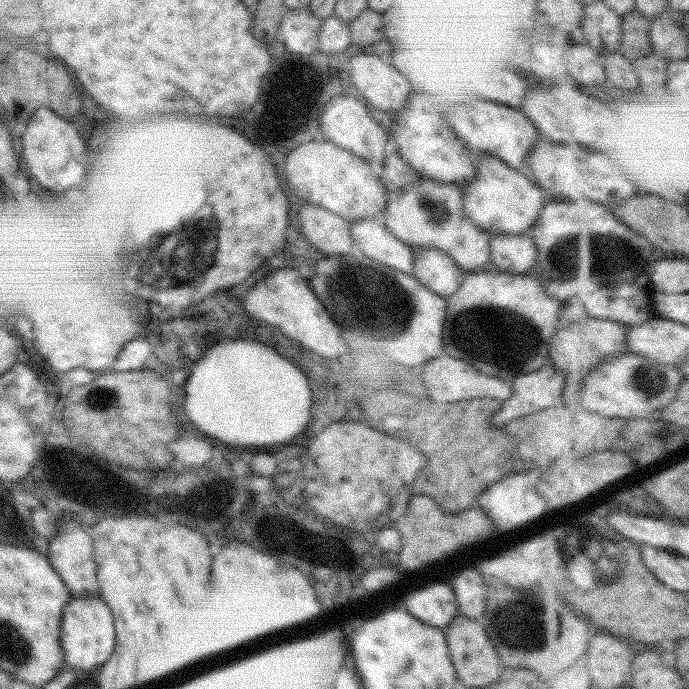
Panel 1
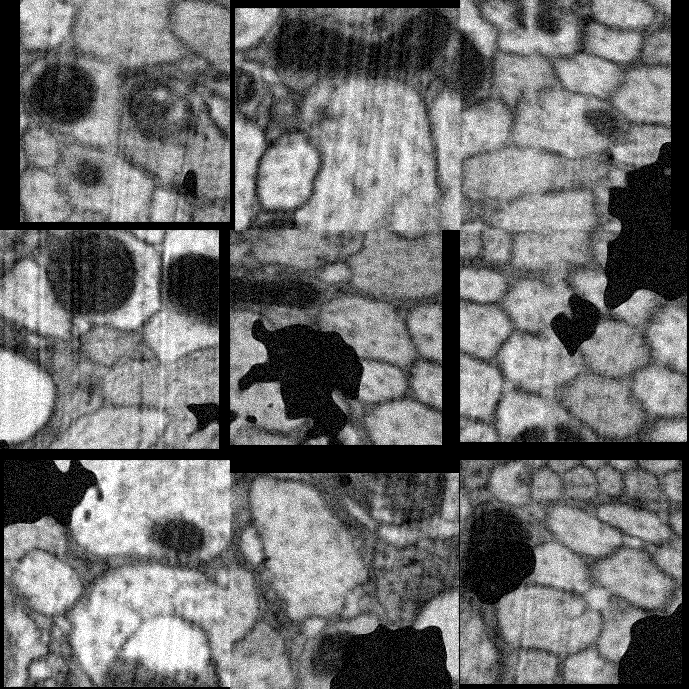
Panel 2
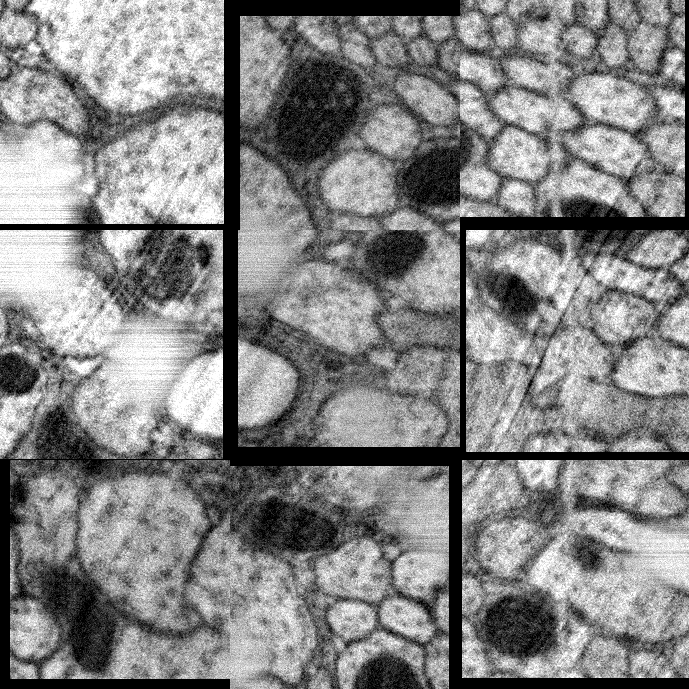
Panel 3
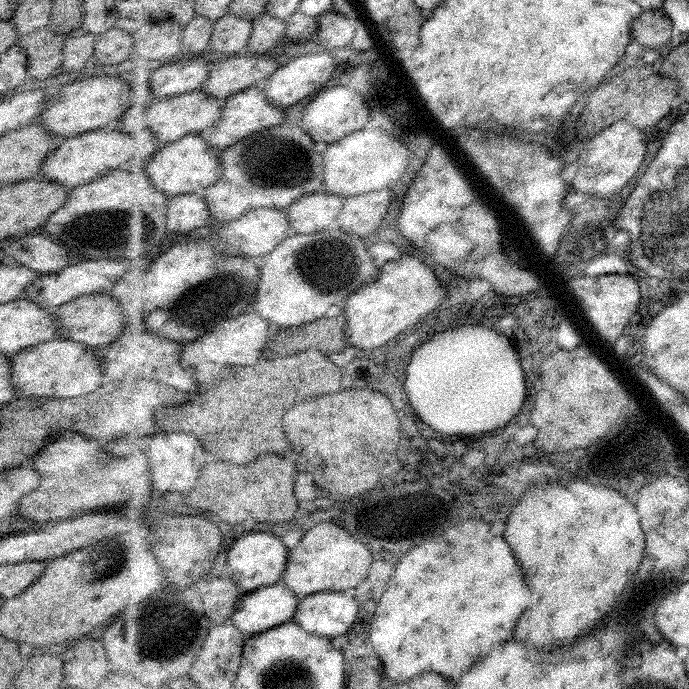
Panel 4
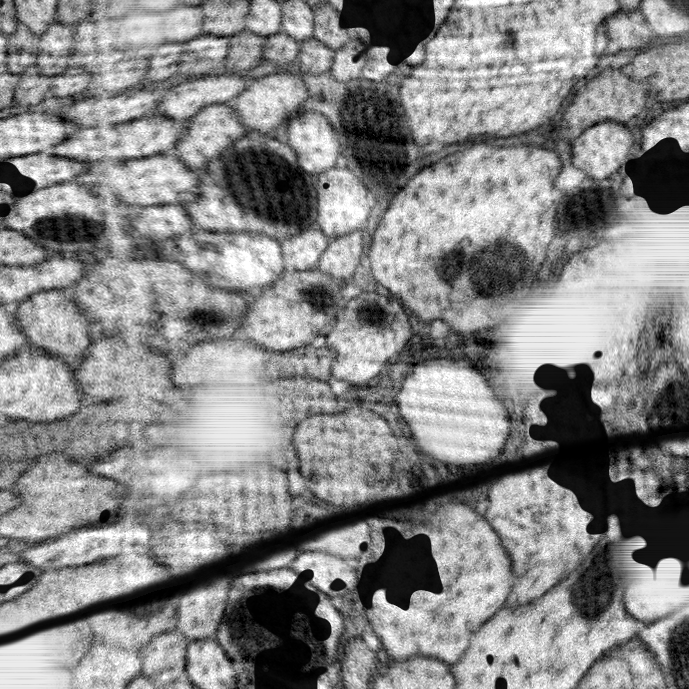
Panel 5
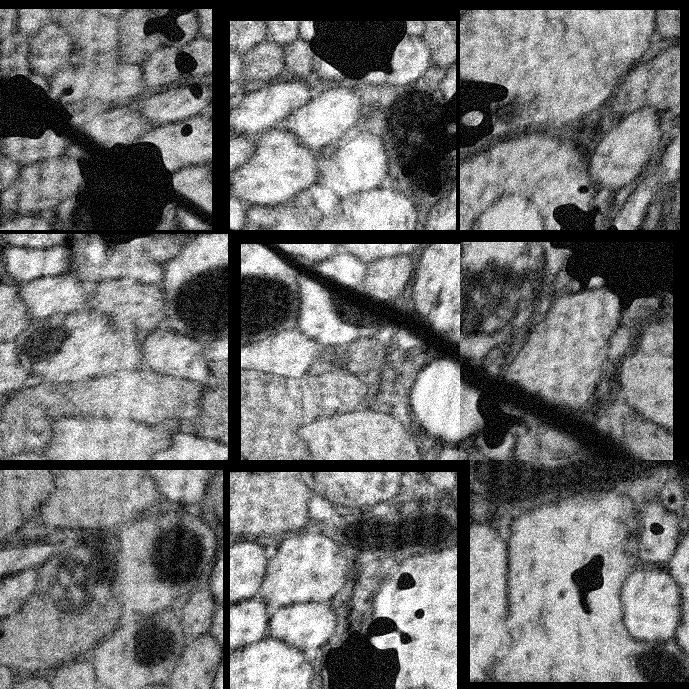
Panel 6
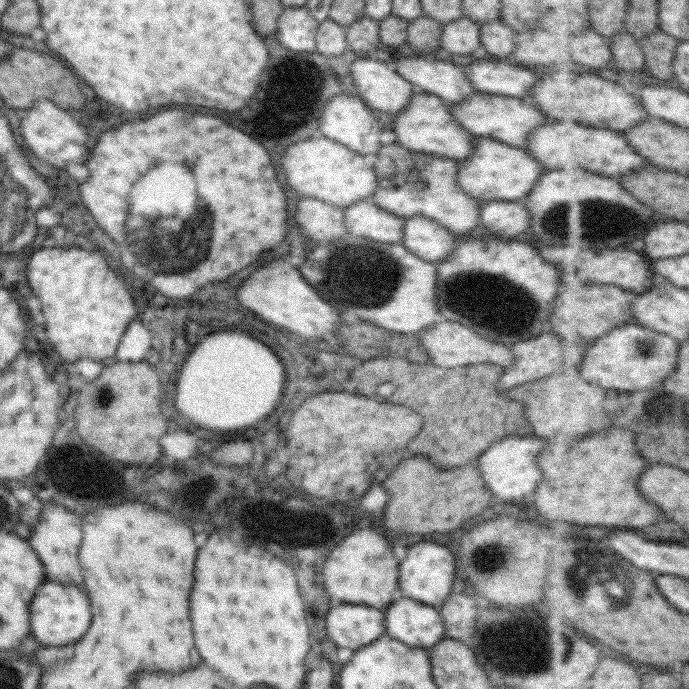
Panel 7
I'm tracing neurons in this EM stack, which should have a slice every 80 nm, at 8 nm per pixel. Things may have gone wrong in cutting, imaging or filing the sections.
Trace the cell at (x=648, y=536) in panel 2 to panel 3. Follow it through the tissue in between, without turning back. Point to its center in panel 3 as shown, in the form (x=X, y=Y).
(x=487, y=75)

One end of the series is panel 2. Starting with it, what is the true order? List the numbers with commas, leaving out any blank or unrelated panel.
2, 6, 1, 7, 4, 3, 5

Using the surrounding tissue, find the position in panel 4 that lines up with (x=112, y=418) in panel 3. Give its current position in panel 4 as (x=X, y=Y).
(x=578, y=410)

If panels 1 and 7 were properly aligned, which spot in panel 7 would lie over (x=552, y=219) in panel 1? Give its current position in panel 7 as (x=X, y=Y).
(x=540, y=187)

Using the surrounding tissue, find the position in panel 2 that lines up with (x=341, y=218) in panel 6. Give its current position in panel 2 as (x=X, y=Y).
(x=584, y=613)

